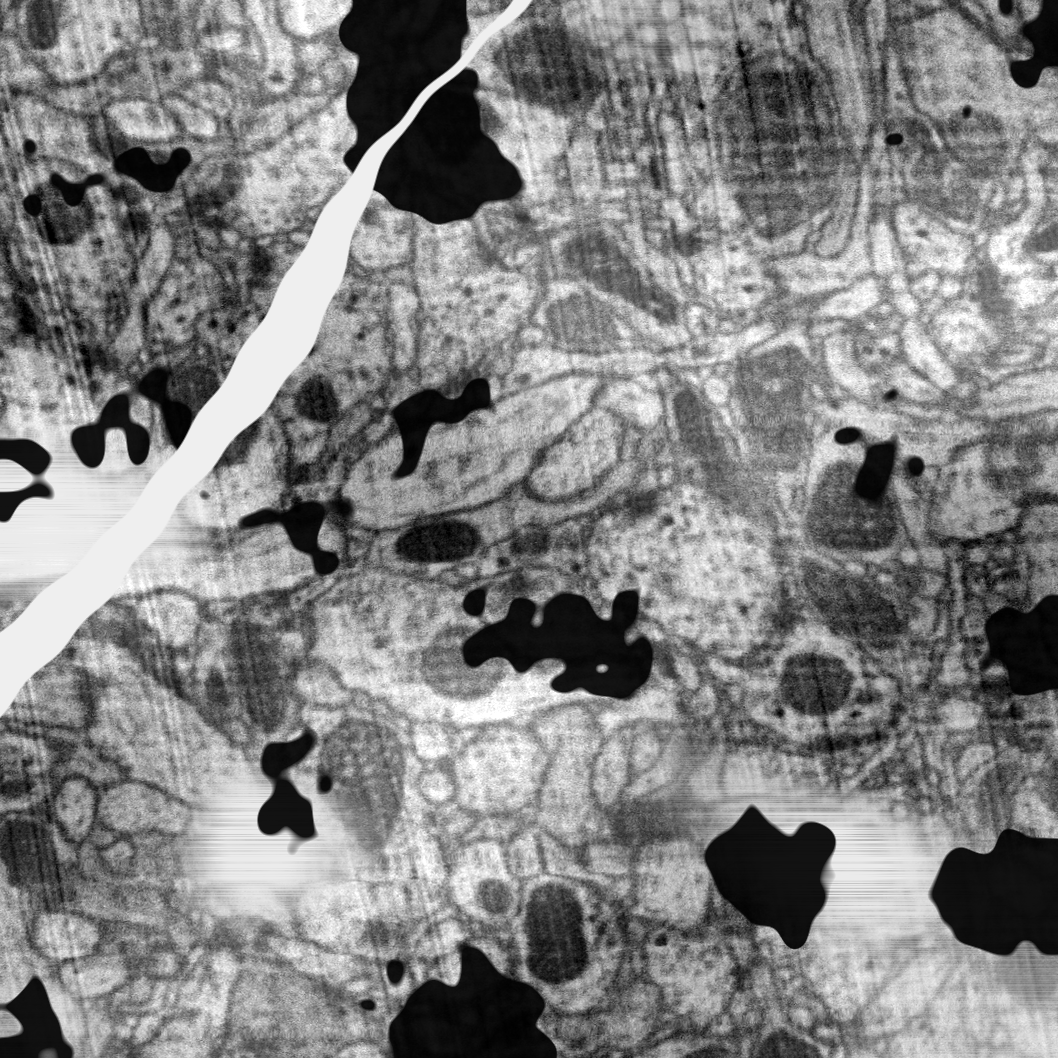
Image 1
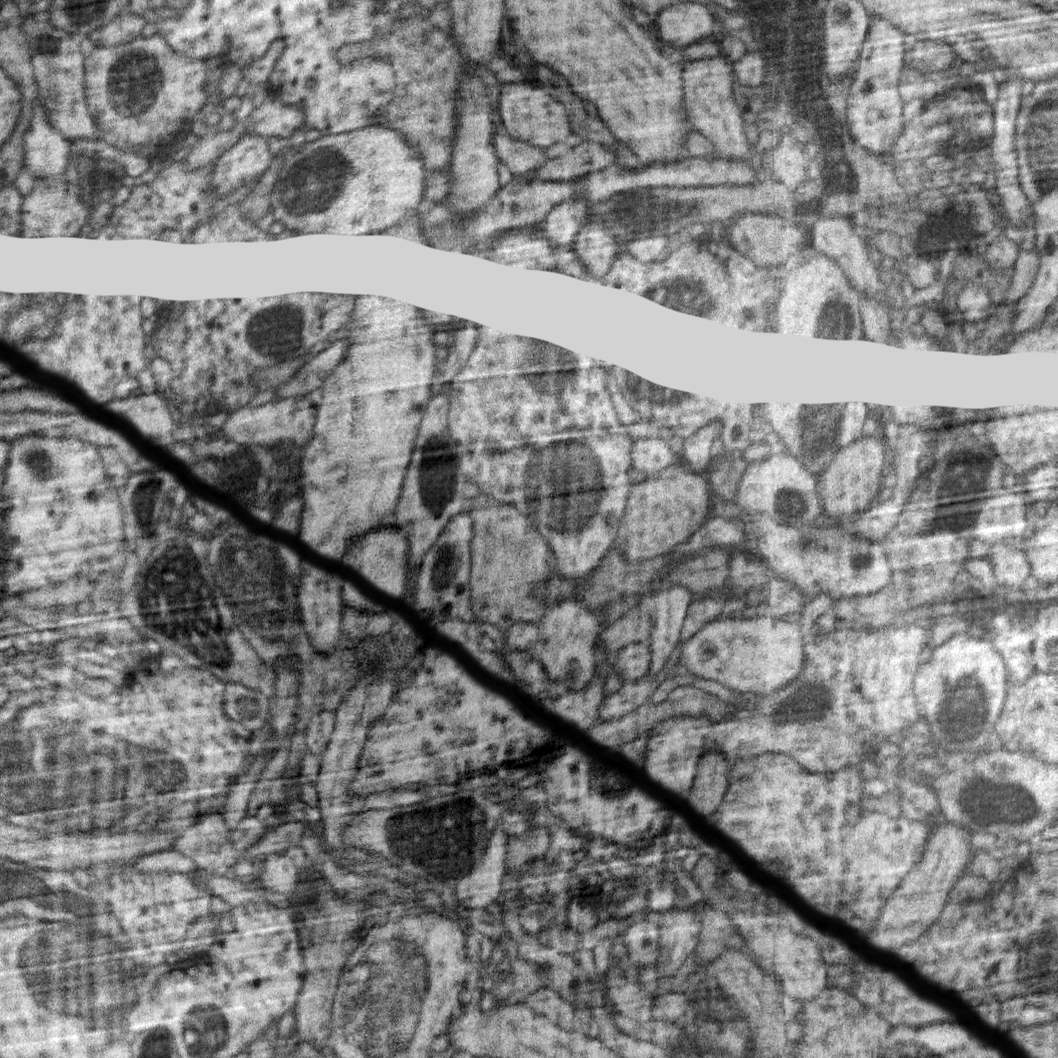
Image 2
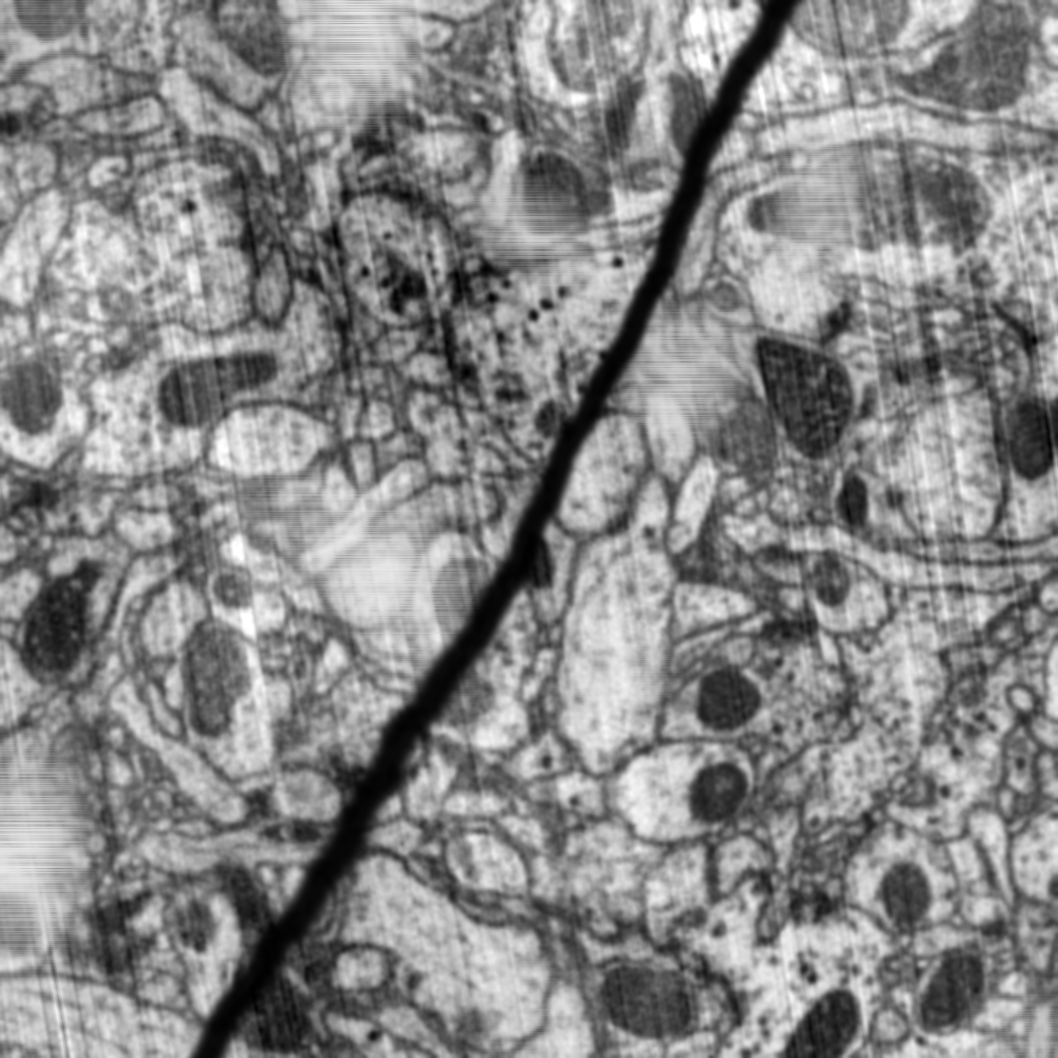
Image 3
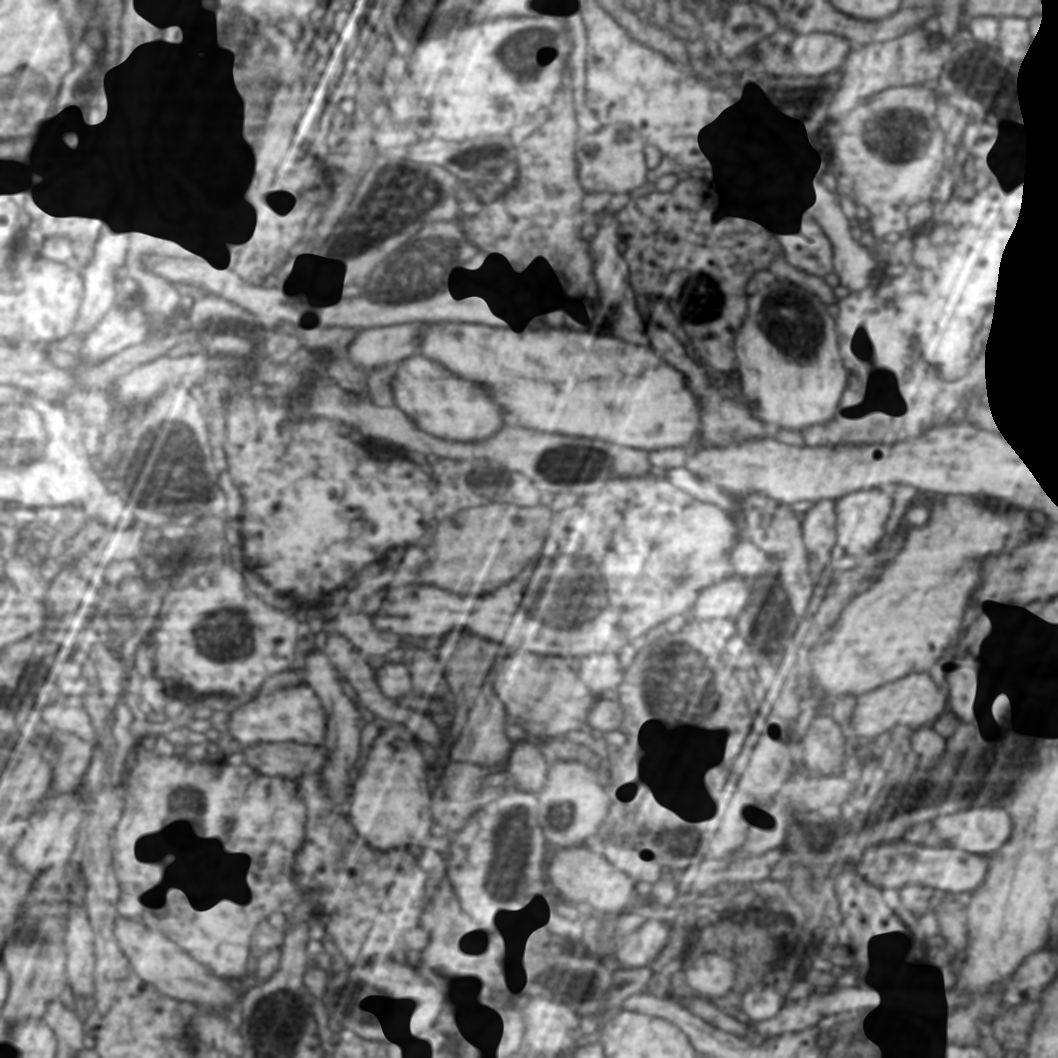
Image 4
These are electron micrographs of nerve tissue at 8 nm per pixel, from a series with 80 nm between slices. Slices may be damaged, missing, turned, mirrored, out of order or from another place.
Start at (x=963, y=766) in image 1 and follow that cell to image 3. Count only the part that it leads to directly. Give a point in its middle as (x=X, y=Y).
(x=306, y=116)

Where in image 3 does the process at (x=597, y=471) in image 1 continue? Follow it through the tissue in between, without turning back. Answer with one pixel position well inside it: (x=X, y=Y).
(x=590, y=471)

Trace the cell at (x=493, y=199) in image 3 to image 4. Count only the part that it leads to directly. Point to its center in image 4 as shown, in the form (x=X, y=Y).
(x=25, y=450)

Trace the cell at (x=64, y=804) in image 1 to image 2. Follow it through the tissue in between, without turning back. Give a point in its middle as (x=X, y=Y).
(x=682, y=24)

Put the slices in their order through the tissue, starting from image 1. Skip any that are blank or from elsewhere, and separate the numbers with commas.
1, 4, 2, 3

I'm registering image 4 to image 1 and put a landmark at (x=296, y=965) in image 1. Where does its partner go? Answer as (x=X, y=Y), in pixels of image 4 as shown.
(x=767, y=871)

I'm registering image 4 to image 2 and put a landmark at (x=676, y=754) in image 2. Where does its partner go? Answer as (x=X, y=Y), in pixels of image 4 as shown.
(x=293, y=722)

